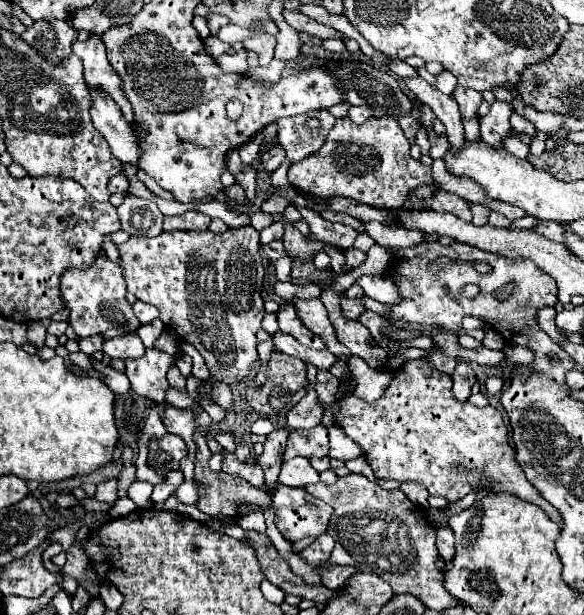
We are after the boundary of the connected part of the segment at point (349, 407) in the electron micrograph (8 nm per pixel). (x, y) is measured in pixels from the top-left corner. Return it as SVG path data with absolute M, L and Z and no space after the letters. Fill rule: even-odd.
M407 360L397 370L395 378L391 380L389 388L377 402L365 402L347 394L339 400L339 412L335 414L337 426L355 440L375 470L377 478L381 480L399 480L399 482L419 482L423 484L431 496L443 496L445 500L453 502L457 498L467 496L471 490L477 490L479 496L487 494L513 494L525 502L539 506L553 522L563 526L563 518L555 506L551 506L539 490L525 478L525 472L515 460L515 450L509 446L507 440L507 426L503 416L493 408L475 408L469 402L455 400L451 392L451 376L435 370L431 364L419 360Z

